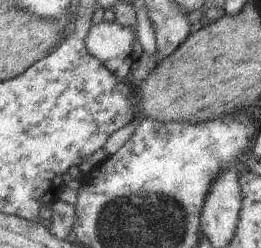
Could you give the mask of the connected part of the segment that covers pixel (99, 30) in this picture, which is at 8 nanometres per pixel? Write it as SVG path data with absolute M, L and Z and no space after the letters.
M115 19L110 23L103 21L92 26L86 39L89 51L118 75L119 81L131 78L130 68L136 60L132 52L135 32Z

